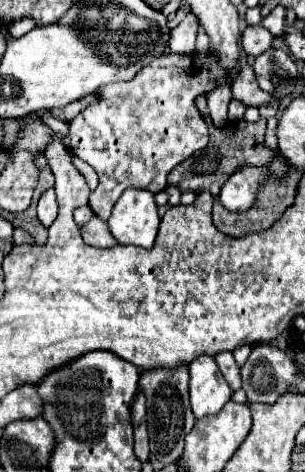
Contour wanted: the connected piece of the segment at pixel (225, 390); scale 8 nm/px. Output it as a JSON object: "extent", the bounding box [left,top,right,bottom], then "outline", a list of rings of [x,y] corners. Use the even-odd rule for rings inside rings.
{"extent":[189,355,231,419],"outline":[[[201,355],[189,365],[191,409],[197,419],[215,415],[231,399],[231,389],[223,379],[217,363],[209,355]]]}

